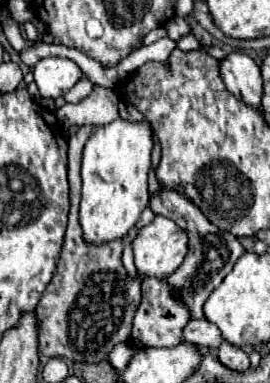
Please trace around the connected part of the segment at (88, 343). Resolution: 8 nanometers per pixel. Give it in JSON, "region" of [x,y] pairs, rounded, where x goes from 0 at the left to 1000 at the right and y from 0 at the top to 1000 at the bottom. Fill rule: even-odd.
{"region":[[[307,326],[256,363],[256,483],[263,551],[241,608],[241,634],[219,666],[219,697],[174,744],[130,822],[144,869],[144,922],[167,932],[241,932],[263,943],[367,948],[389,943],[426,901],[485,880],[485,838],[522,791],[522,739],[485,728],[448,687],[456,640],[441,624],[381,640],[322,640],[300,619],[285,540],[300,520],[300,394],[337,358],[344,332]],[[159,849],[159,875],[152,875]]]}

